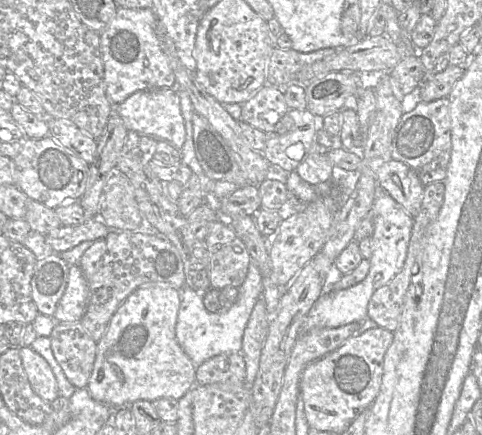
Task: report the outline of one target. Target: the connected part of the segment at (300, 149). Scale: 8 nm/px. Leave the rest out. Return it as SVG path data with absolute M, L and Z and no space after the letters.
M289 110L294 128L286 133L266 133L265 158L282 174L296 170L305 158L319 149L316 135L322 118L308 110Z

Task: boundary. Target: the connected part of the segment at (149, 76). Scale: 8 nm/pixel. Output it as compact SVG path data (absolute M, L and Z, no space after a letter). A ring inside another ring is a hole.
M147 4L137 9L118 7L116 15L99 34L106 96L113 107L138 91L176 87L174 72L156 34L157 24L155 13Z

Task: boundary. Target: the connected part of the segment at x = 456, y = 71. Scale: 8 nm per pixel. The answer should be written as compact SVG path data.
M466 65L451 66L437 72L430 77L425 77L419 85L419 99L420 101L432 101L440 98L447 98L455 83L464 75Z

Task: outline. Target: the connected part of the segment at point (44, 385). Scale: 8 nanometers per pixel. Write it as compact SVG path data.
M20 346L19 354L34 392L44 401L54 402L59 397L59 391L50 365L31 347Z

